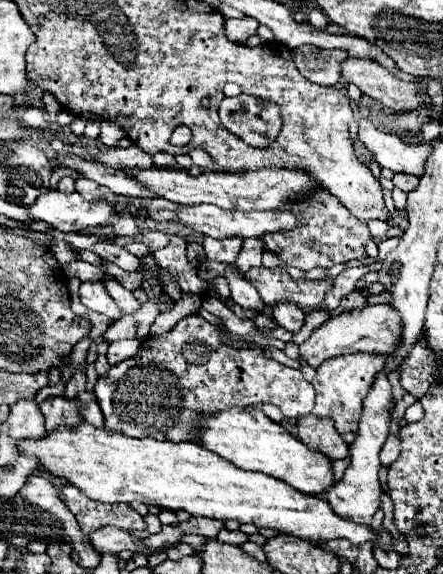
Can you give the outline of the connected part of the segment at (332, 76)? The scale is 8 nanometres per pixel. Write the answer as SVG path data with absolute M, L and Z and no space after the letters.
M303 44L293 50L293 62L307 80L317 82L321 86L335 86L339 80L341 62L347 58L347 52L337 50L321 50L311 44Z

